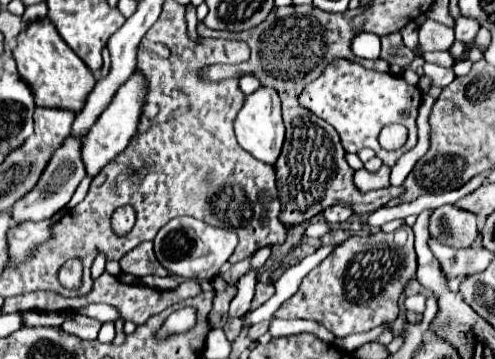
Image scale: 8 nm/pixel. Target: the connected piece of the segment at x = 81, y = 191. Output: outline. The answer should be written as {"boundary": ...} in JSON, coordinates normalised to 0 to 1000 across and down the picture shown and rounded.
{"boundary":[[[174,490],[156,521],[145,554],[133,571],[133,582],[147,582],[158,565],[162,565],[178,538],[184,504],[188,496],[184,490]]]}

